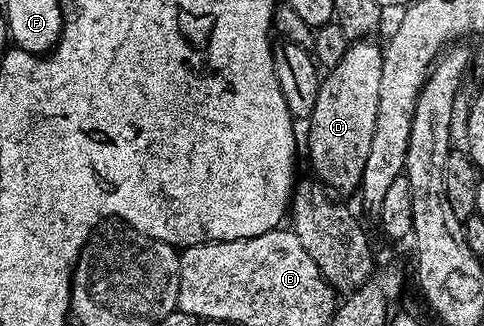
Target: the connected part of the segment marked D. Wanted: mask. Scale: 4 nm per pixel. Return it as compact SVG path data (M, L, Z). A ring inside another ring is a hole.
M373 40L352 43L348 52L343 56L343 60L339 60L339 64L332 66L324 75L319 88L319 100L315 100L315 112L307 120L309 162L314 170L312 173L330 191L338 195L349 194L352 190L354 193L360 187L363 168L367 164L367 151L371 149L371 136L375 136L375 112L379 112L379 79L383 72L381 51L382 47L376 46Z

